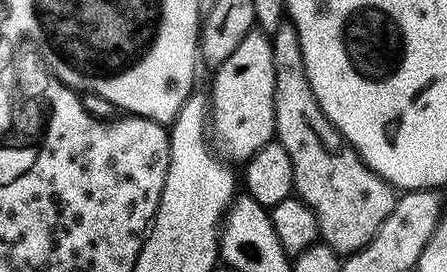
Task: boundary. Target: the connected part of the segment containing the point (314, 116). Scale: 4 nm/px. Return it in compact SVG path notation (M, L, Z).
M283 22L272 32L272 65L274 66L274 134L277 143L292 157L292 173L294 174L294 190L297 198L302 199L316 213L318 233L321 242L327 243L339 256L351 255L359 251L384 225L388 213L392 213L396 202L396 191L386 180L381 179L368 164L358 156L358 152L347 143L346 139L332 125L332 121L320 109L316 101L316 93L312 93L312 85L308 81L308 73L304 69L304 57L300 53L300 37L293 23Z

